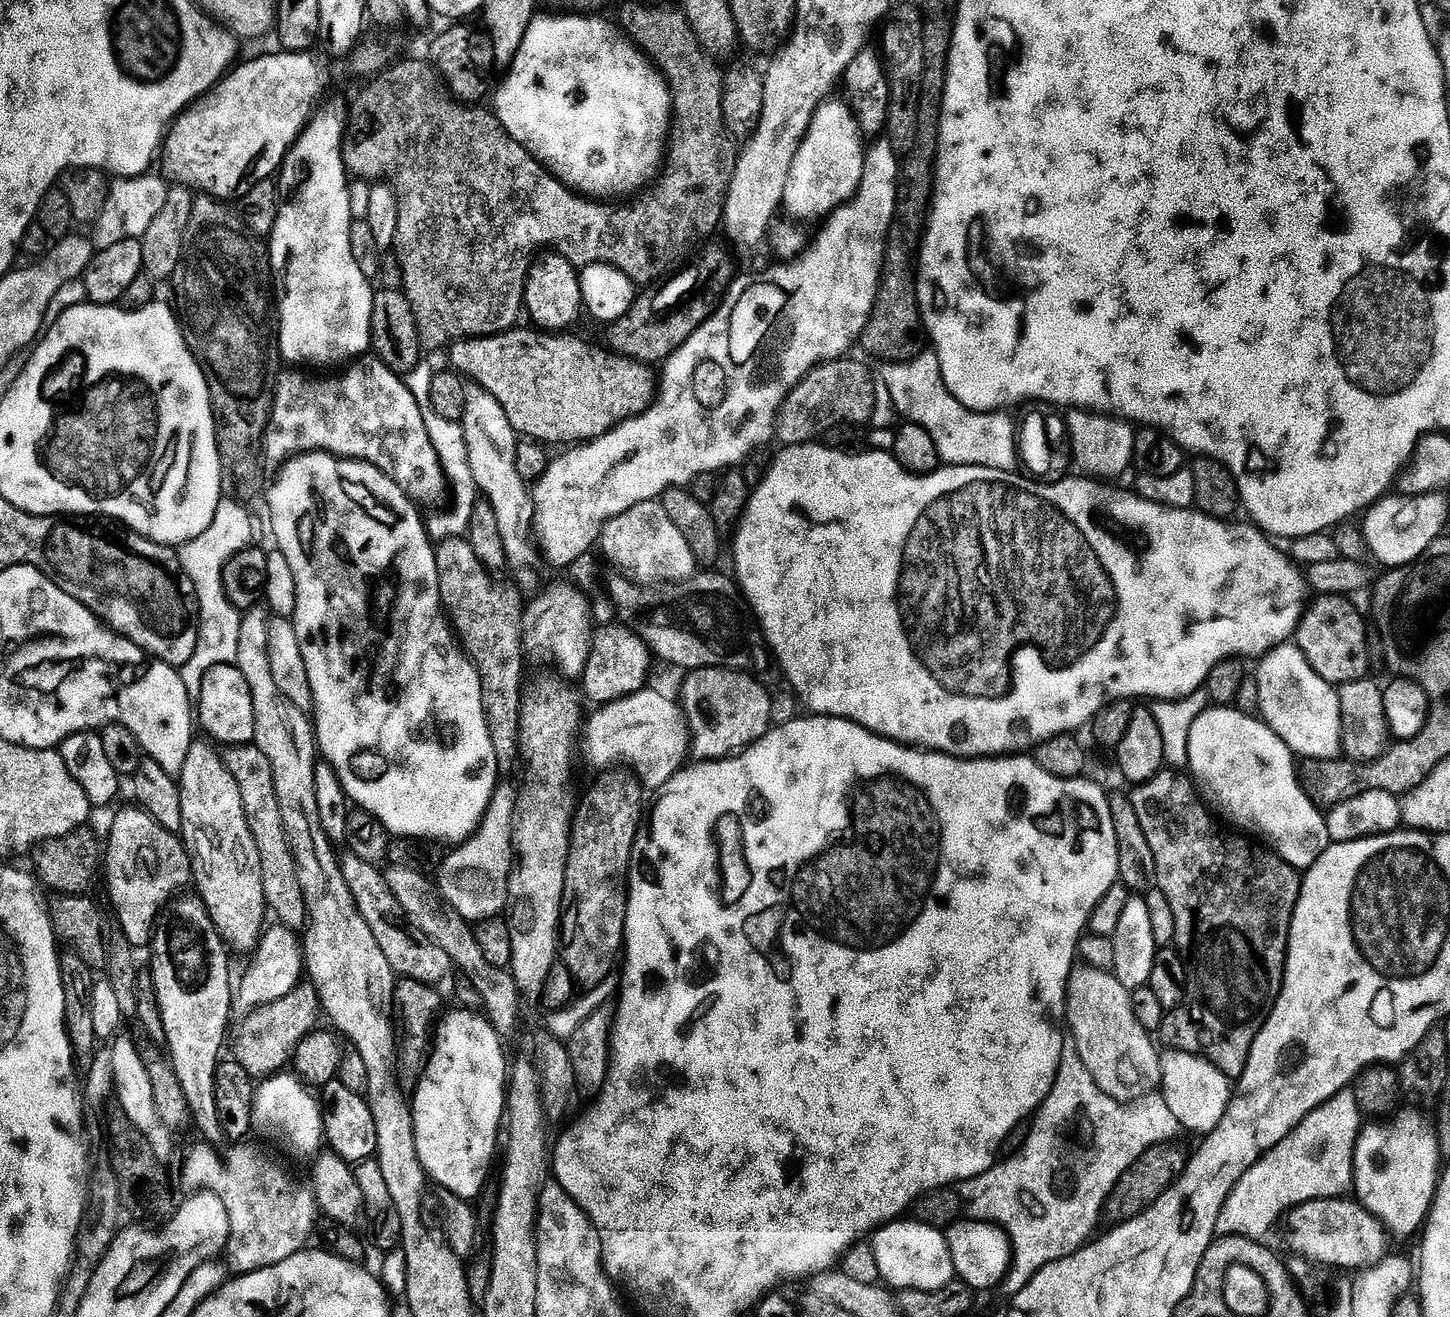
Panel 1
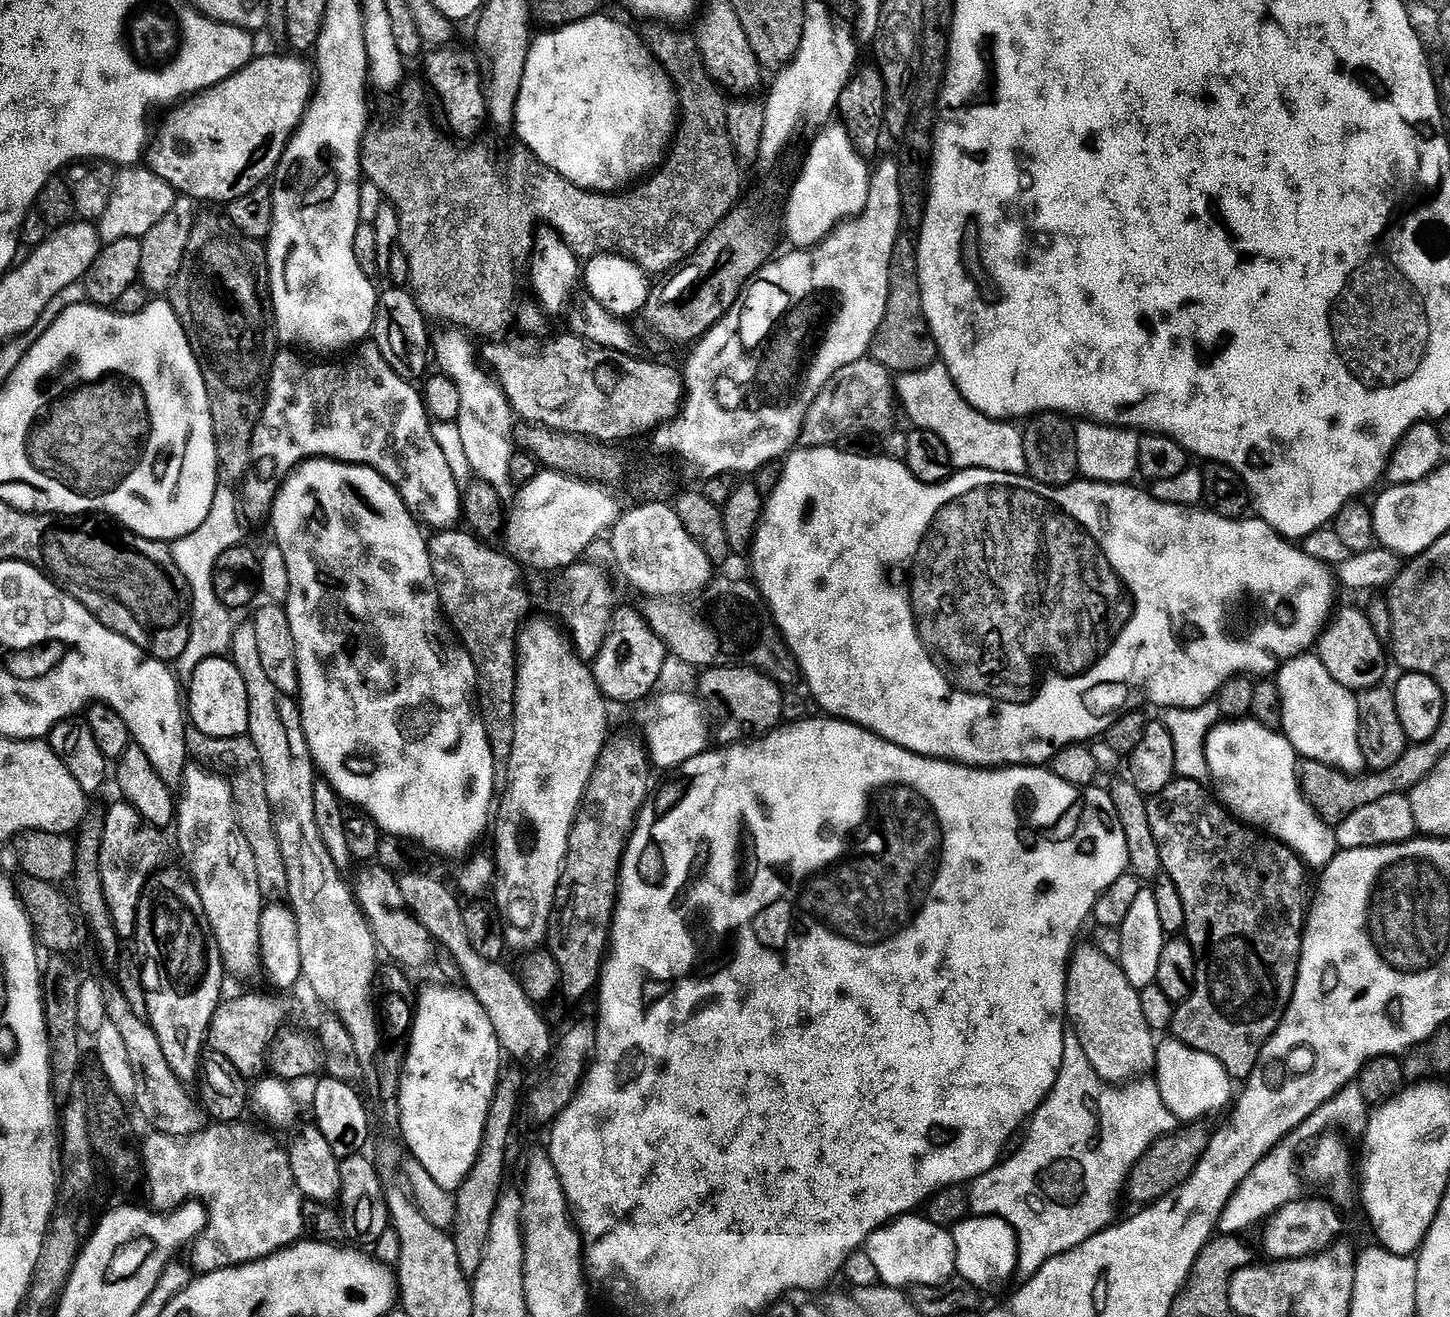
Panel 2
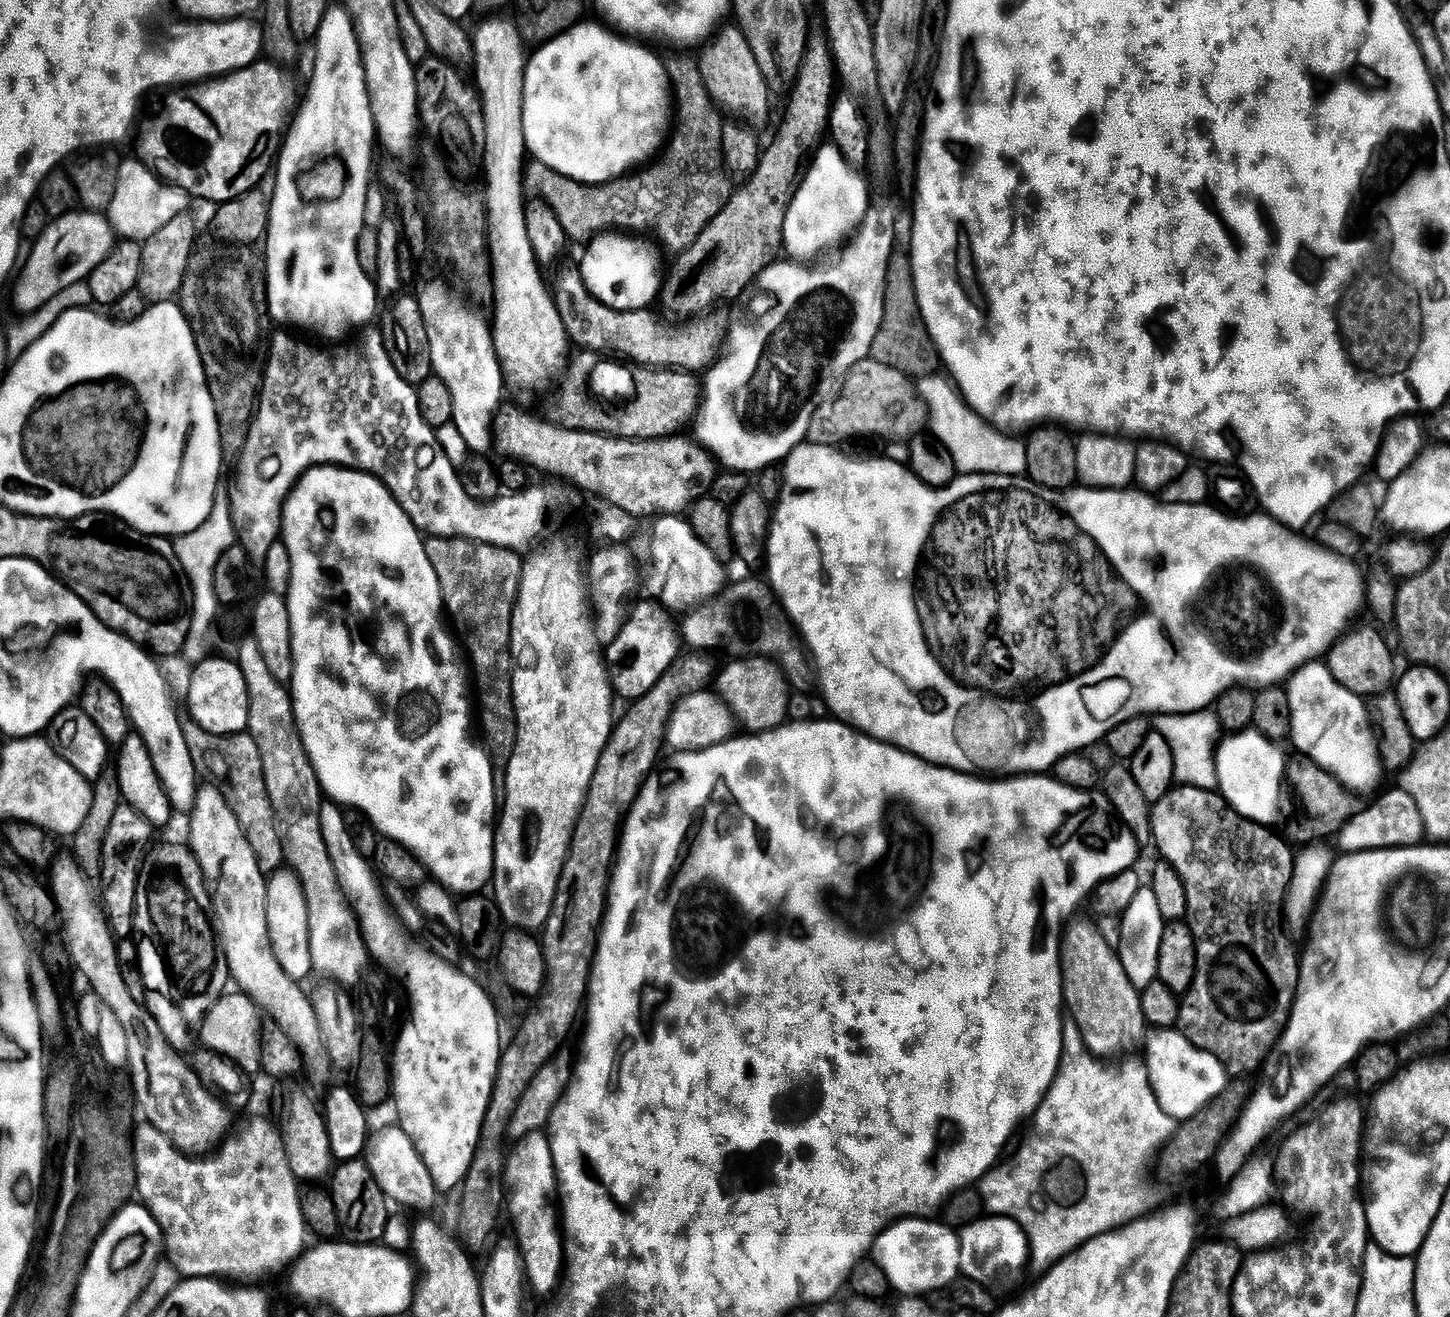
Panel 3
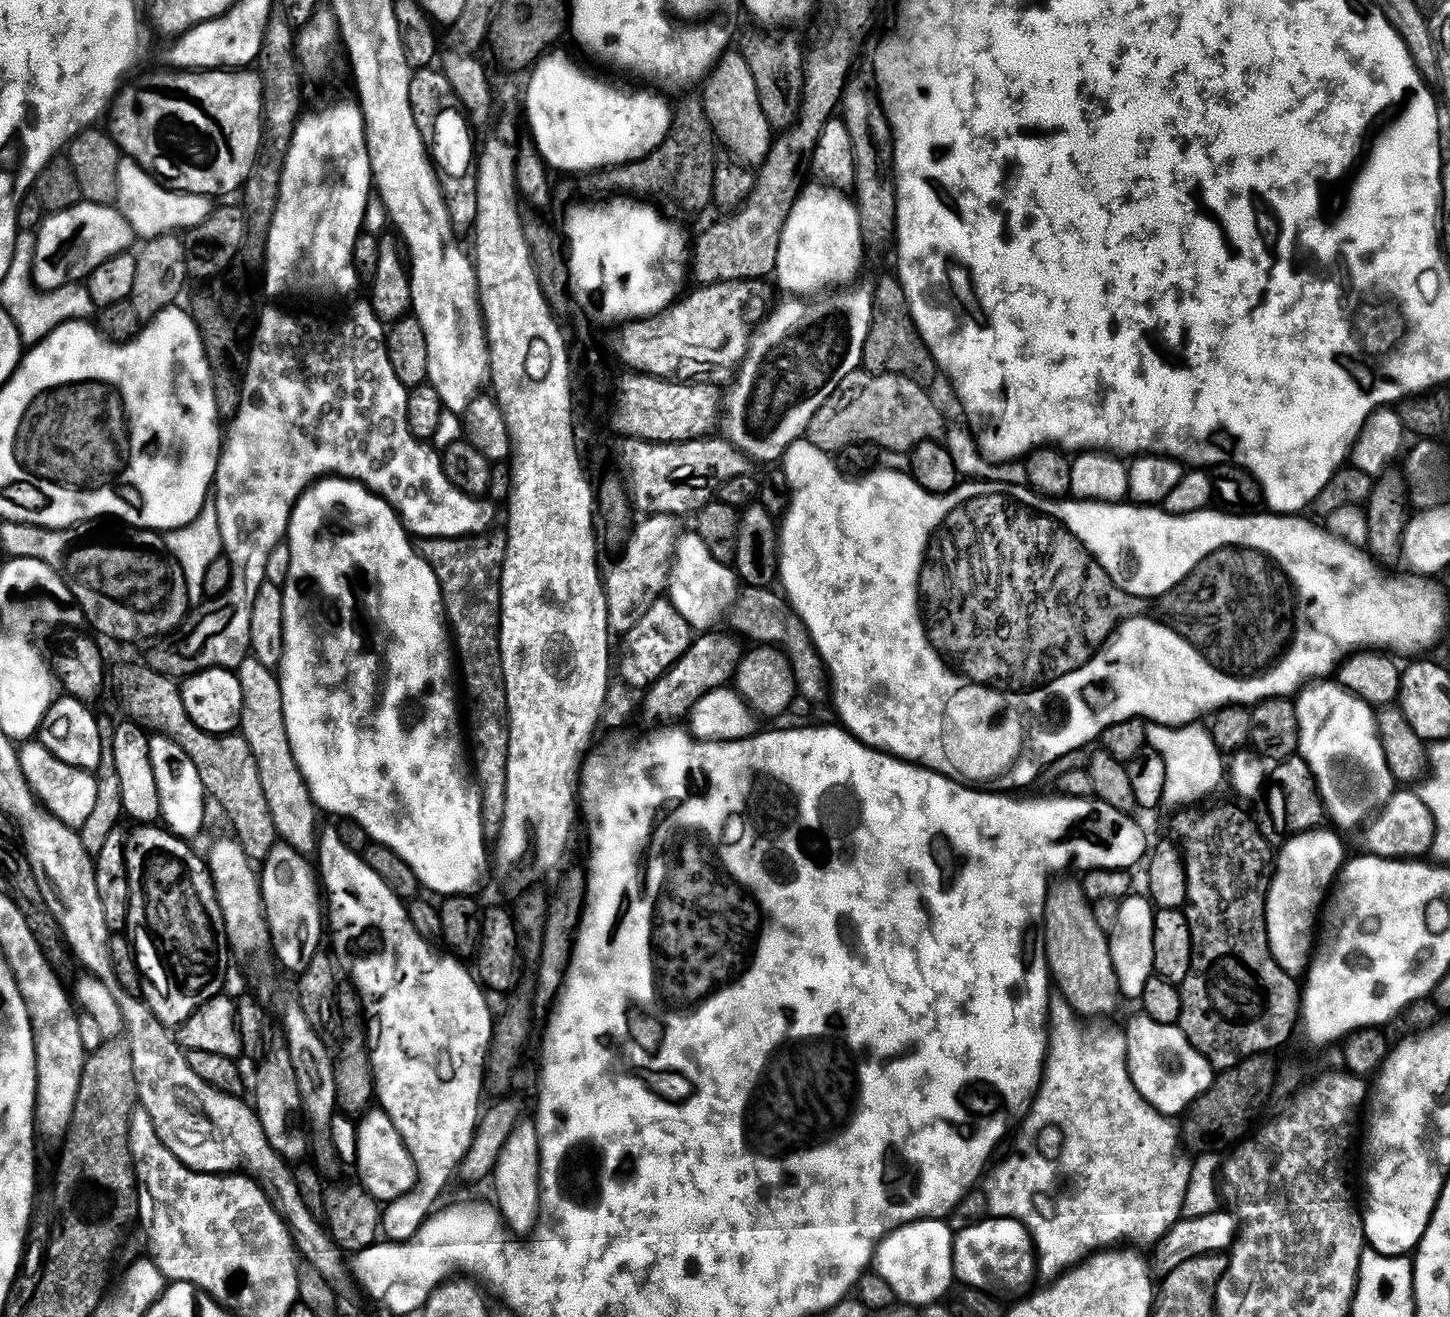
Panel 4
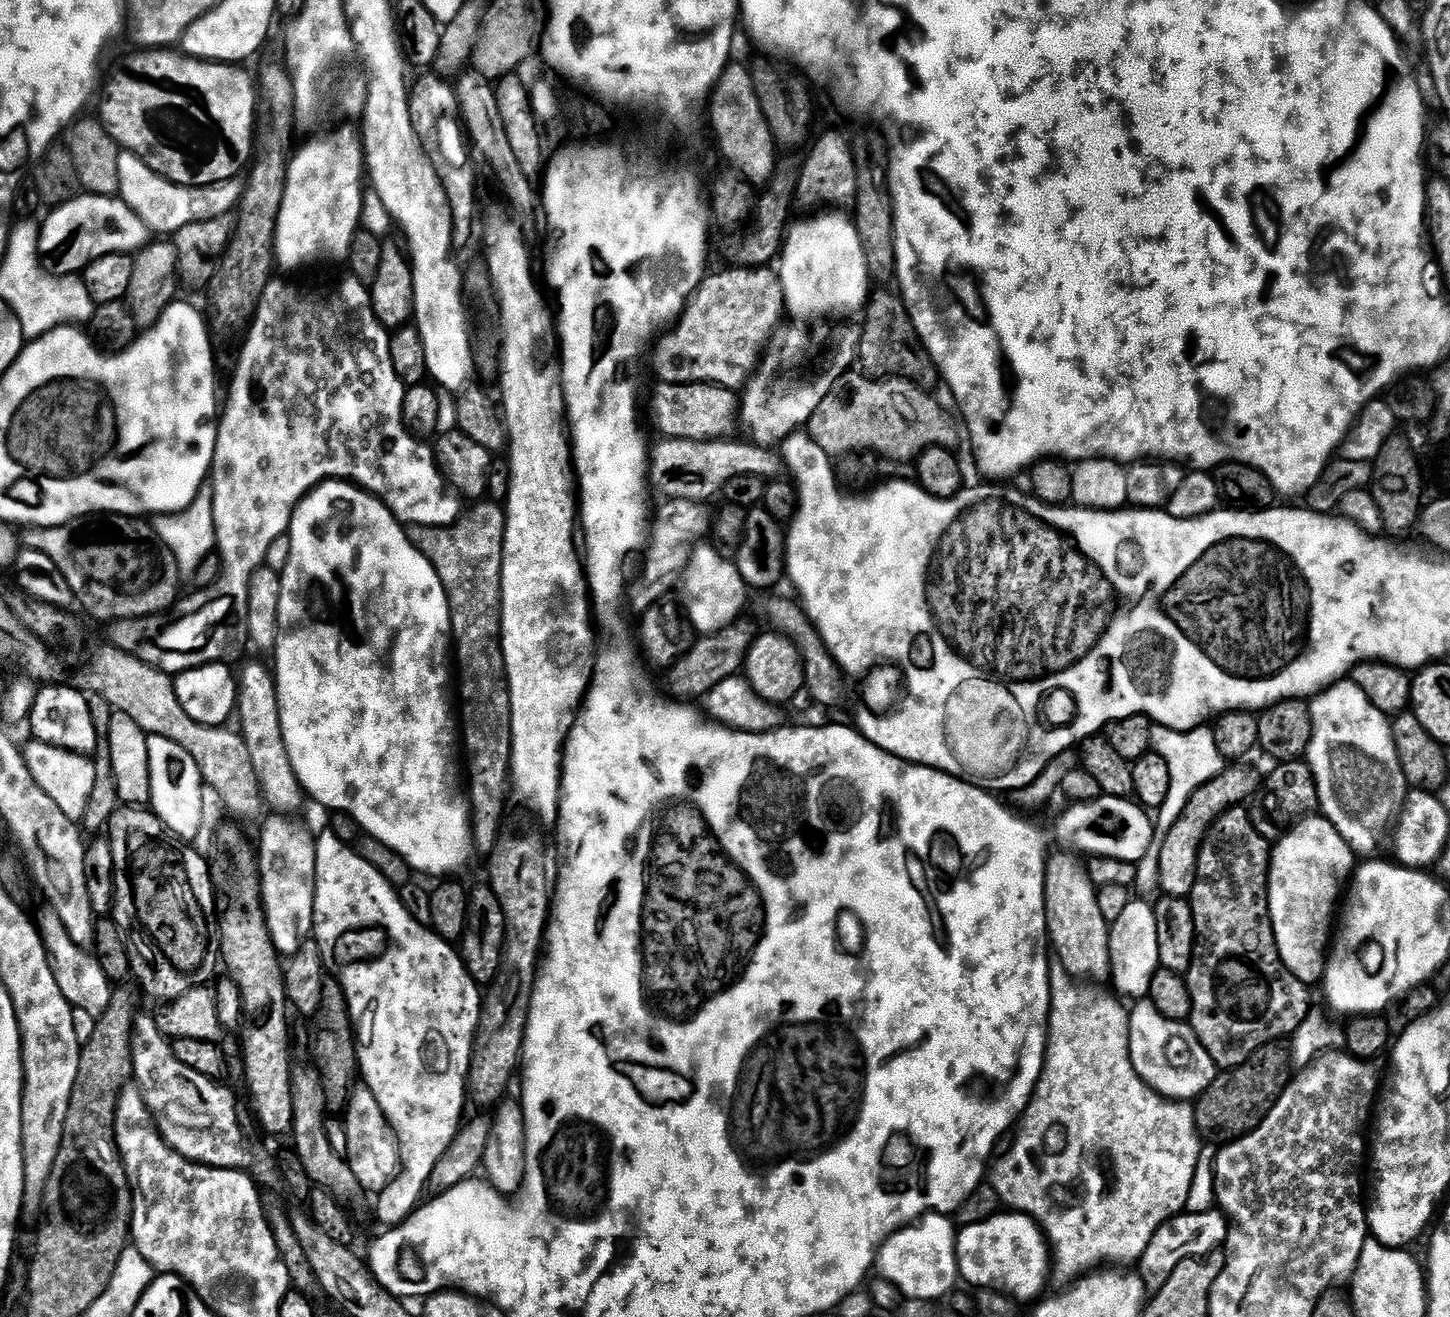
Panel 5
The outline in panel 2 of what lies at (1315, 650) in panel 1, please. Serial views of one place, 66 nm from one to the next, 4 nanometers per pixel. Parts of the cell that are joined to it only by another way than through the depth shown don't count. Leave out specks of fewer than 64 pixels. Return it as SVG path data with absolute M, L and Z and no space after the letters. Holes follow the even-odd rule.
M1344 608L1339 612L1340 609L1335 613L1330 626L1320 633L1318 655L1322 666L1330 670L1330 678L1334 678L1334 682L1353 694L1381 687L1385 683L1384 675L1388 672L1388 664L1390 668L1385 641L1384 644L1380 641L1380 636L1372 629L1372 620L1366 613L1359 612L1356 608Z

